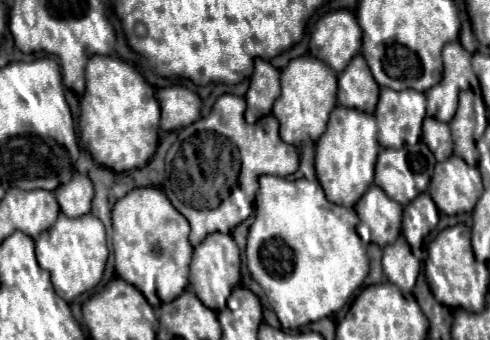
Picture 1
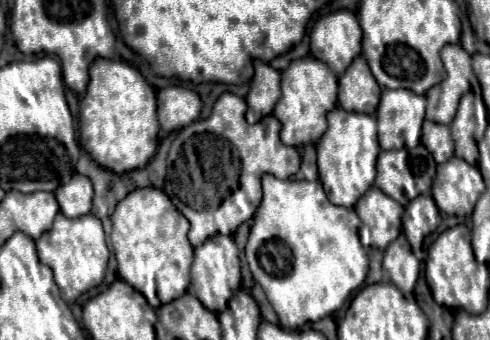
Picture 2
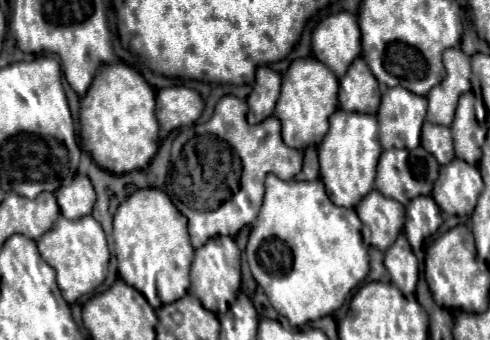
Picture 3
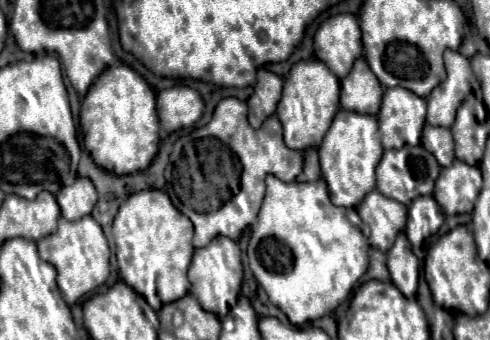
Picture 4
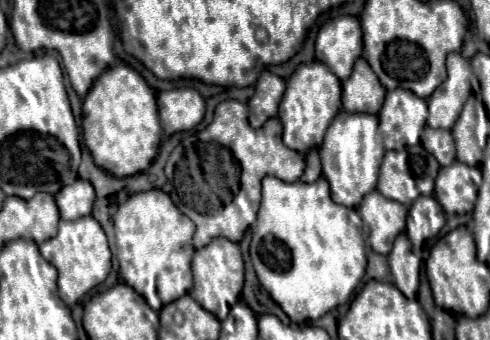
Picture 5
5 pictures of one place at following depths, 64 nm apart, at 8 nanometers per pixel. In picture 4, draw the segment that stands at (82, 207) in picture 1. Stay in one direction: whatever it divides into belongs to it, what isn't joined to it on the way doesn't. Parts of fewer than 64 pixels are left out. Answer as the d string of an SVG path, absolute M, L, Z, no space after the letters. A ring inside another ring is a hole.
M76 178L74 184L60 188L60 192L56 194L56 200L66 220L80 220L82 216L92 212L98 200L98 194L94 184L88 178Z

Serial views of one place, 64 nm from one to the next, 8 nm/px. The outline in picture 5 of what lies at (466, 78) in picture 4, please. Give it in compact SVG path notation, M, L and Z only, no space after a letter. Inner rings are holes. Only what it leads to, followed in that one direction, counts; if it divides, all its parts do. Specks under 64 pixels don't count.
M458 52L448 54L446 60L448 78L436 88L436 92L428 98L428 126L430 128L446 128L458 120L464 100L470 96L470 62L462 58Z

